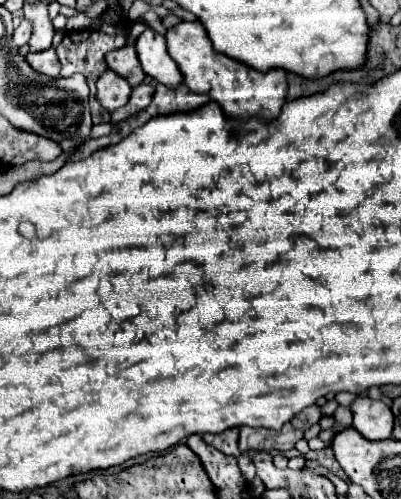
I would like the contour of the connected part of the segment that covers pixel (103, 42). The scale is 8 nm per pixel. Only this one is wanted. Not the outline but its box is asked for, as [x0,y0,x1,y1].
[56,31,126,103]

